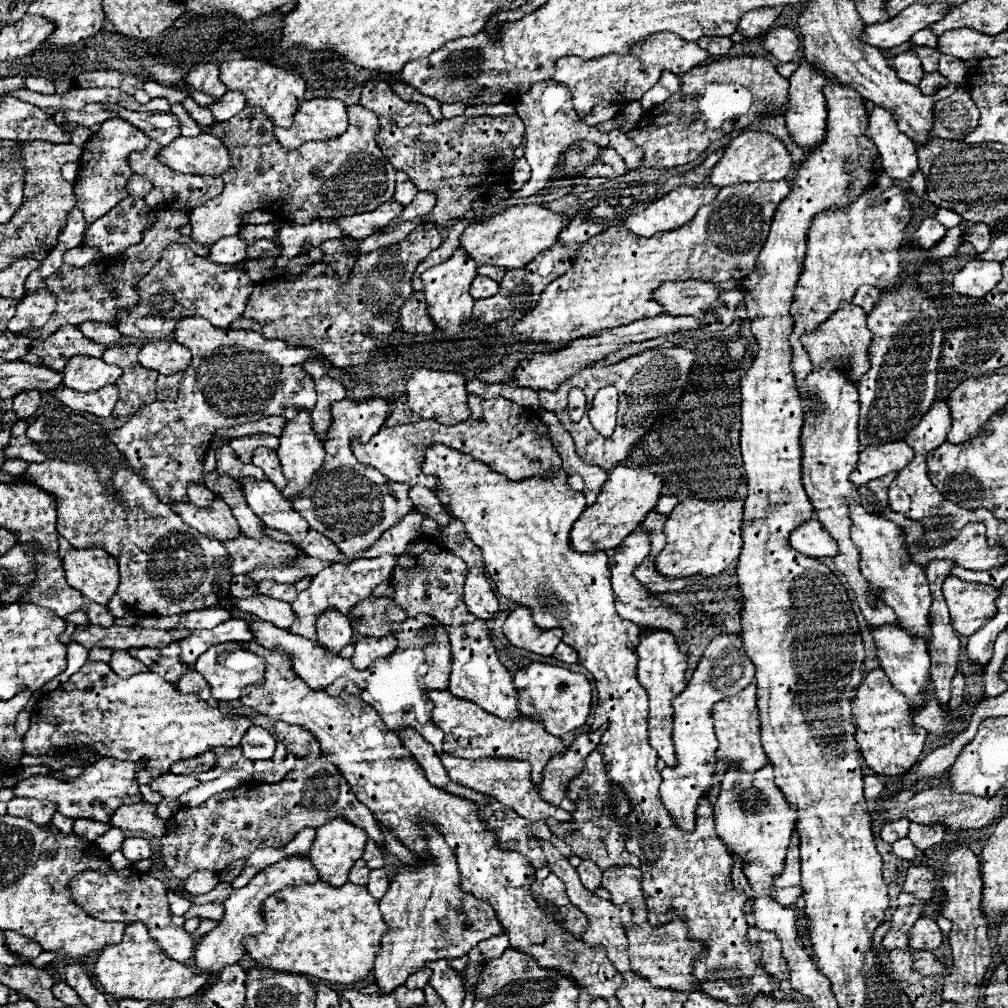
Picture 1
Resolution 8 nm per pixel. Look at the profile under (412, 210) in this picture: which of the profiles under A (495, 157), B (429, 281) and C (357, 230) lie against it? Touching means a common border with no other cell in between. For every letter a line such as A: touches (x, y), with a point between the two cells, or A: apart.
A: touches (432, 194)
B: apart
C: touches (398, 216)

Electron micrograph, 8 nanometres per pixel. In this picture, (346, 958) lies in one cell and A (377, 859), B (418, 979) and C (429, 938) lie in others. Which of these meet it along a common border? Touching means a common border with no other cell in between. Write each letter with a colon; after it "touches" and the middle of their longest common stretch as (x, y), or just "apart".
A: apart
B: apart
C: touches (382, 935)

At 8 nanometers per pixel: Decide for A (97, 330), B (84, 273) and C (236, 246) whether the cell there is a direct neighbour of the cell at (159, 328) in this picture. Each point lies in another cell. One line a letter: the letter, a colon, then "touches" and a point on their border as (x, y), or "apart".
A: touches (118, 330)
B: touches (151, 269)
C: touches (222, 263)

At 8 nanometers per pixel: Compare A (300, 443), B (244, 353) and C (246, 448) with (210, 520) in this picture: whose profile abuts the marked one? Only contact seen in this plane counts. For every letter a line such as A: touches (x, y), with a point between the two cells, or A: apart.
A: apart
B: touches (179, 502)
C: apart

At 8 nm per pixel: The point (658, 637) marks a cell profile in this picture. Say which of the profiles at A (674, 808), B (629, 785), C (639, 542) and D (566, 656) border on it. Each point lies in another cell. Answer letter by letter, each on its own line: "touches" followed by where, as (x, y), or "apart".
A: touches (672, 728)
B: touches (647, 697)
C: touches (669, 631)
D: apart

